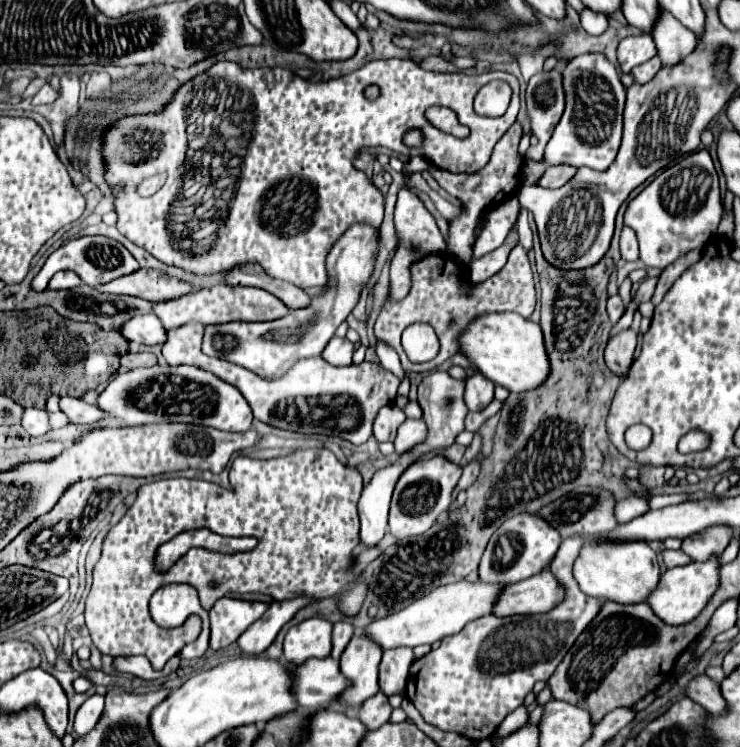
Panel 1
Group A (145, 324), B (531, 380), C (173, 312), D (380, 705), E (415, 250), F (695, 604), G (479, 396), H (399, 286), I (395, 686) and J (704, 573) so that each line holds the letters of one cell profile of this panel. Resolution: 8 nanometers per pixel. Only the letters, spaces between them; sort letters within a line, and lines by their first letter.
A
B
C
D
E H
F J
G
I

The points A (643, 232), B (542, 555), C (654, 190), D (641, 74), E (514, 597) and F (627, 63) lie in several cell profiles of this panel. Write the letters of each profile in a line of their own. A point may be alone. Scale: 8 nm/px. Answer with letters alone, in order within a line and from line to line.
A C
B
D
E
F

